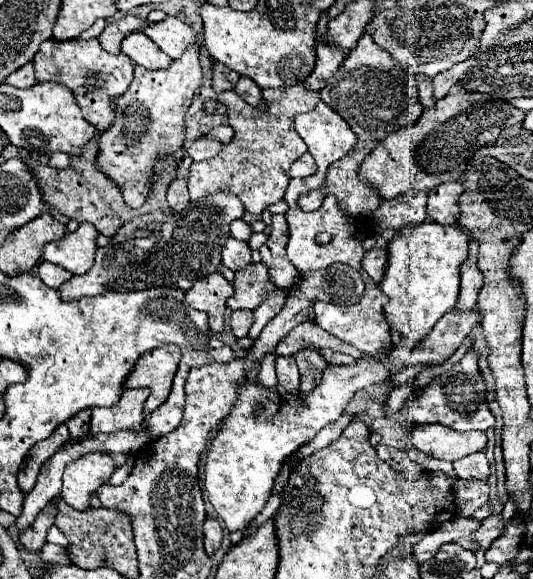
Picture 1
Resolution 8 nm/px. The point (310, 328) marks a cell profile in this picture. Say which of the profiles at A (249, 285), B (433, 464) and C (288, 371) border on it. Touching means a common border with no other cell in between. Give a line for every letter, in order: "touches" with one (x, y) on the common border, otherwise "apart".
A: apart
B: apart
C: touches (285, 355)

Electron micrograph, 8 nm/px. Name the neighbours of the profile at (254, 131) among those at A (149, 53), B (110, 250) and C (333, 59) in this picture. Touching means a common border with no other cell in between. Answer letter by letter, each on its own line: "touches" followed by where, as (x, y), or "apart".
A: apart
B: touches (220, 190)
C: touches (309, 89)

